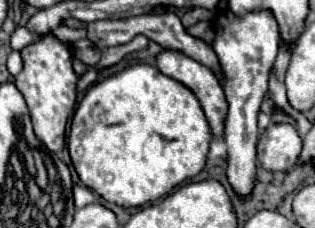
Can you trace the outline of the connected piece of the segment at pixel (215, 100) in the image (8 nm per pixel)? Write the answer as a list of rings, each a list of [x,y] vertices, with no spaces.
[[[162,51],[156,61],[164,75],[180,81],[198,97],[214,137],[222,137],[228,115],[228,101],[224,101],[224,89],[220,89],[220,81],[214,77],[214,73],[176,51]]]

